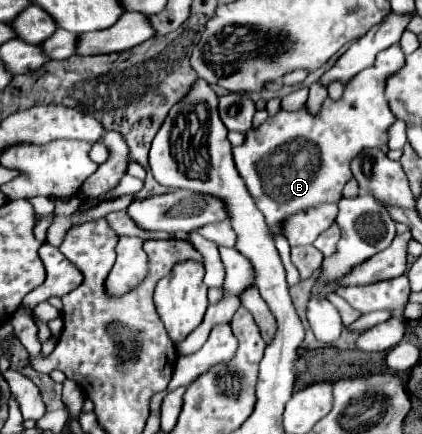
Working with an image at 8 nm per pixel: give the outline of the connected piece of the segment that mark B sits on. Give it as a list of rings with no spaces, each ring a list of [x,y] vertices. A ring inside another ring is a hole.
[[[396,43],[384,49],[372,67],[352,77],[338,101],[326,97],[316,115],[308,111],[308,105],[302,105],[298,111],[280,109],[260,127],[248,129],[244,143],[232,149],[236,169],[274,233],[276,249],[288,273],[288,285],[298,283],[300,275],[290,261],[290,245],[282,233],[282,221],[292,217],[292,213],[310,209],[312,205],[338,203],[344,185],[352,179],[352,157],[364,149],[384,147],[388,143],[388,129],[394,125],[396,115],[388,109],[384,85],[390,75],[396,75],[396,71],[404,67],[404,63],[404,53]]]

